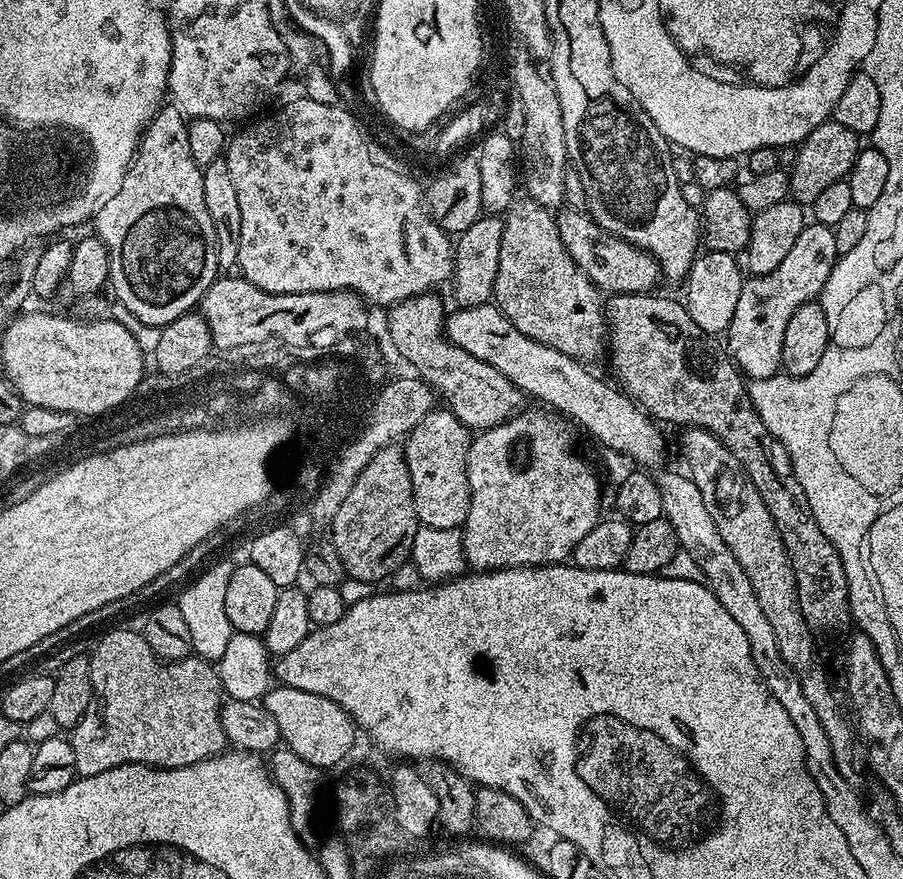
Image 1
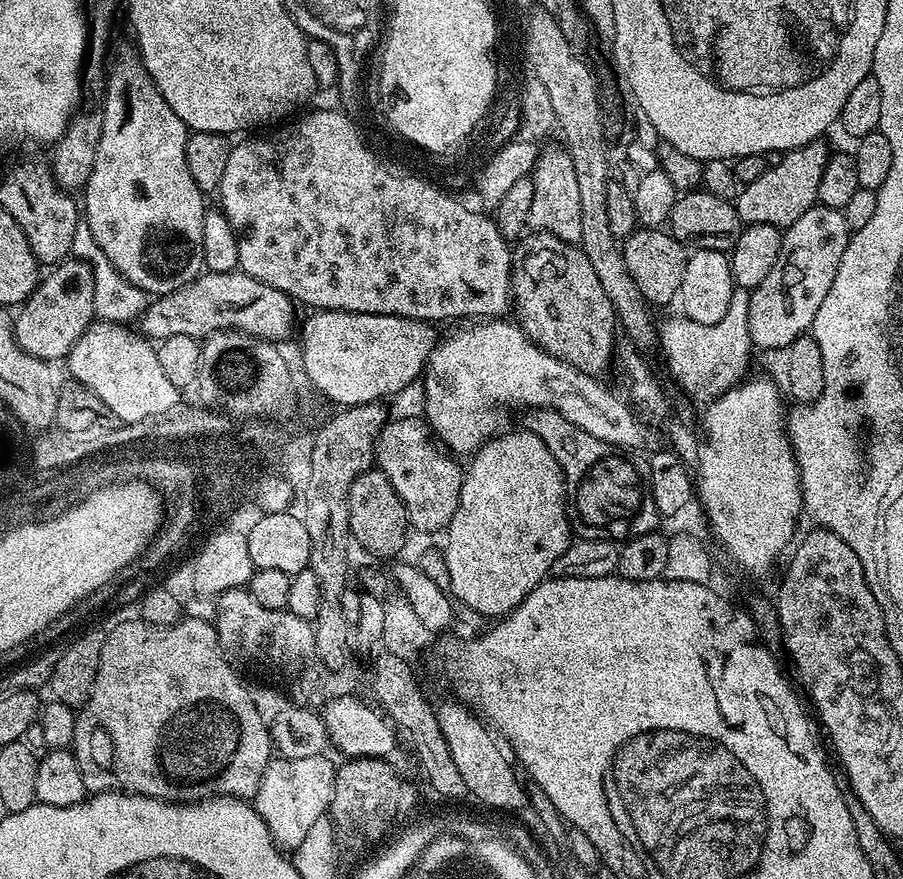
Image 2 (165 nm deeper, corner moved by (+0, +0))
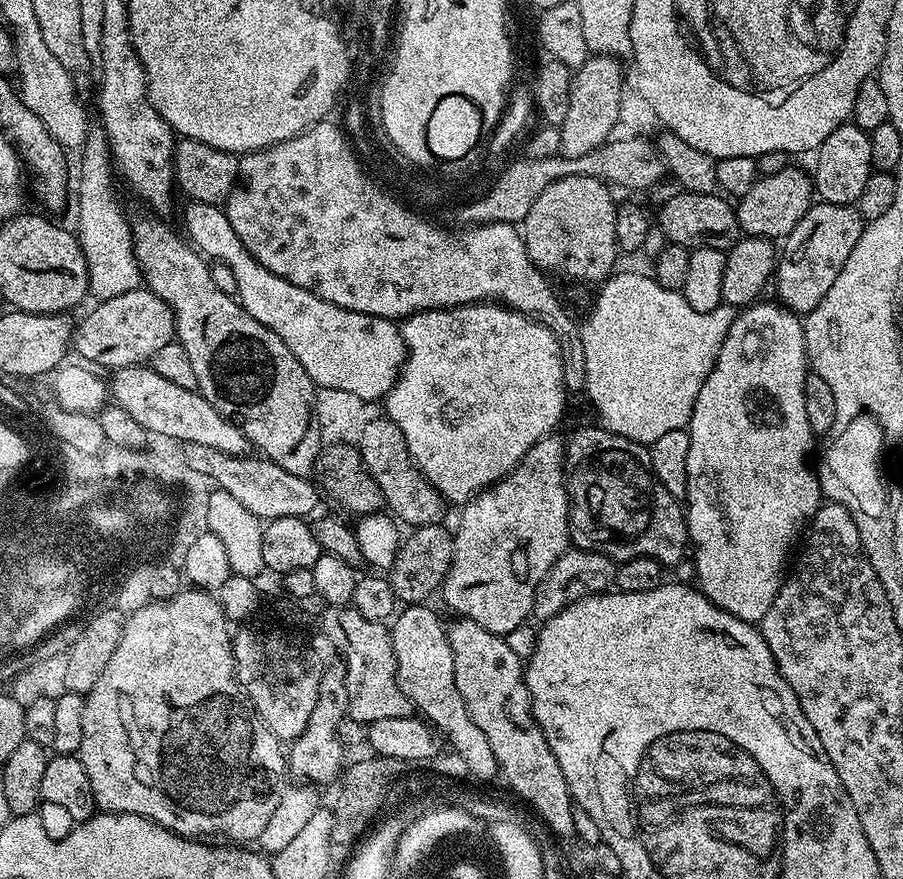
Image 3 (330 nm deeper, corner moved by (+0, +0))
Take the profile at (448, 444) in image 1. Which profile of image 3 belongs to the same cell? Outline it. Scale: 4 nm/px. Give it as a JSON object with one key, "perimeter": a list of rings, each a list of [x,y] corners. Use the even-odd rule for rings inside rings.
{"perimeter":[[[369,419],[368,425],[361,429],[358,447],[366,470],[370,470],[374,482],[378,482],[378,486],[382,490],[387,511],[397,521],[405,520],[406,523],[412,524],[408,526],[419,526],[434,524],[441,519],[440,511],[446,508],[445,501],[442,499],[440,491],[412,463],[412,457],[408,455],[406,438],[402,434],[402,430],[398,430],[398,426],[393,420]]]}

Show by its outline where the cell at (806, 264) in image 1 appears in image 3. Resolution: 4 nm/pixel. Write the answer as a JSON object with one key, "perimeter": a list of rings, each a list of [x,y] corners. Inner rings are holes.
{"perimeter":[[[813,203],[802,222],[798,222],[798,226],[794,226],[792,233],[783,241],[774,273],[774,288],[776,284],[779,303],[797,314],[812,312],[814,306],[826,298],[826,290],[834,286],[834,278],[842,274],[842,266],[846,266],[846,258],[850,258],[850,250],[854,250],[865,223],[855,207]]]}

